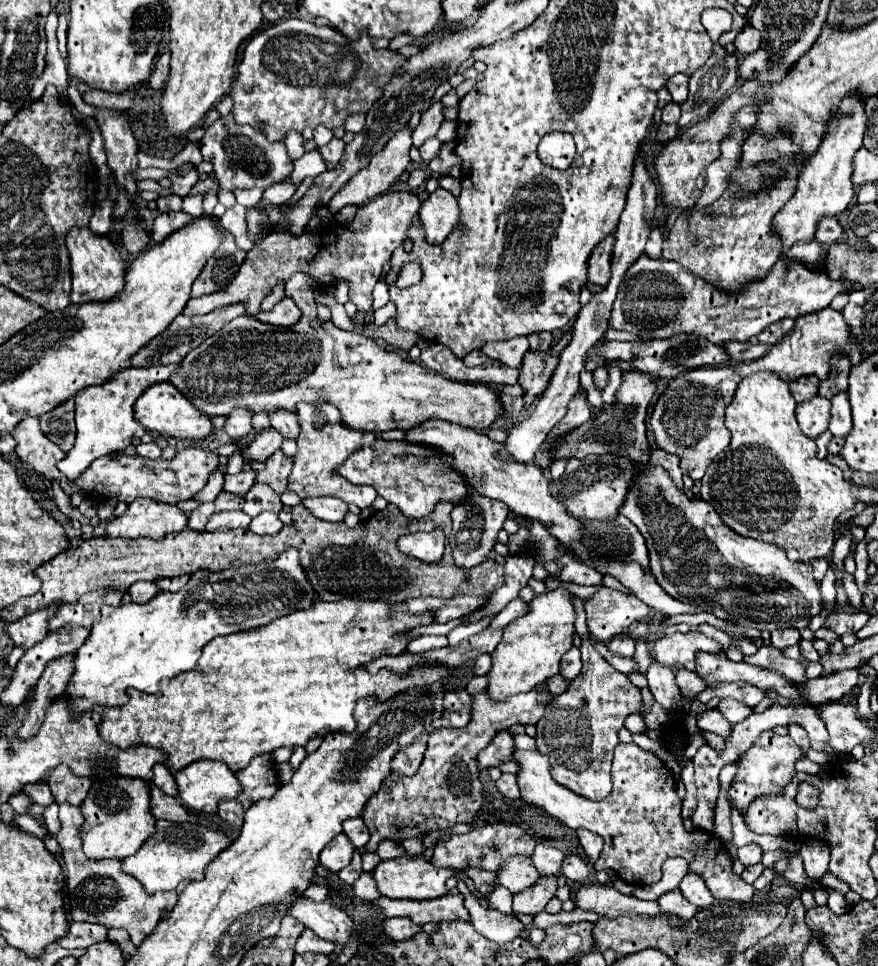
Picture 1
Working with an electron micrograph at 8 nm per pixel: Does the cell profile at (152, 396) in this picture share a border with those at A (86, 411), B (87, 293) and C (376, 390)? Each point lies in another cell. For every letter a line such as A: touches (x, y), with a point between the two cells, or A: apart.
A: touches (139, 397)
B: apart
C: touches (189, 400)

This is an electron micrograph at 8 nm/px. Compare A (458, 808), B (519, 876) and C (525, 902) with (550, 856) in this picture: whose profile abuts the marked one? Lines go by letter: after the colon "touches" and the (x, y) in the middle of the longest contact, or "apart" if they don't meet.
A: apart
B: touches (534, 865)
C: touches (549, 874)

